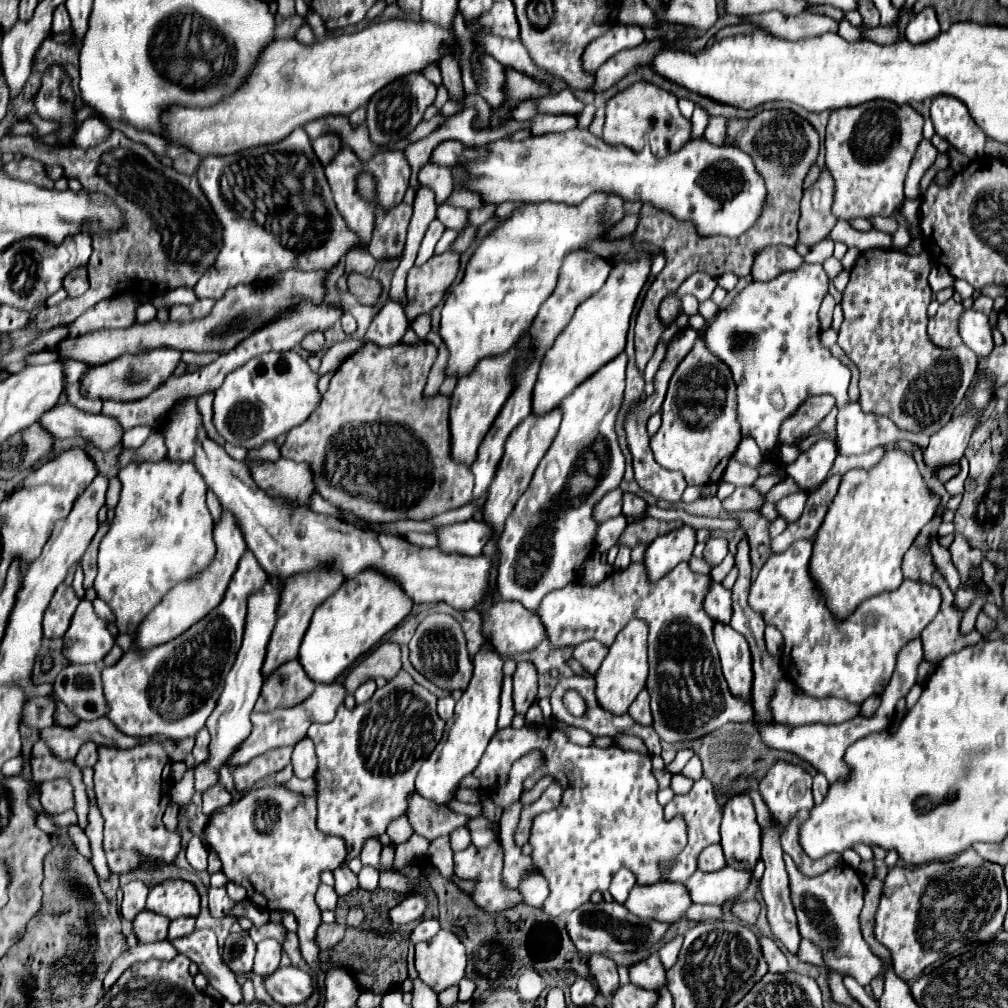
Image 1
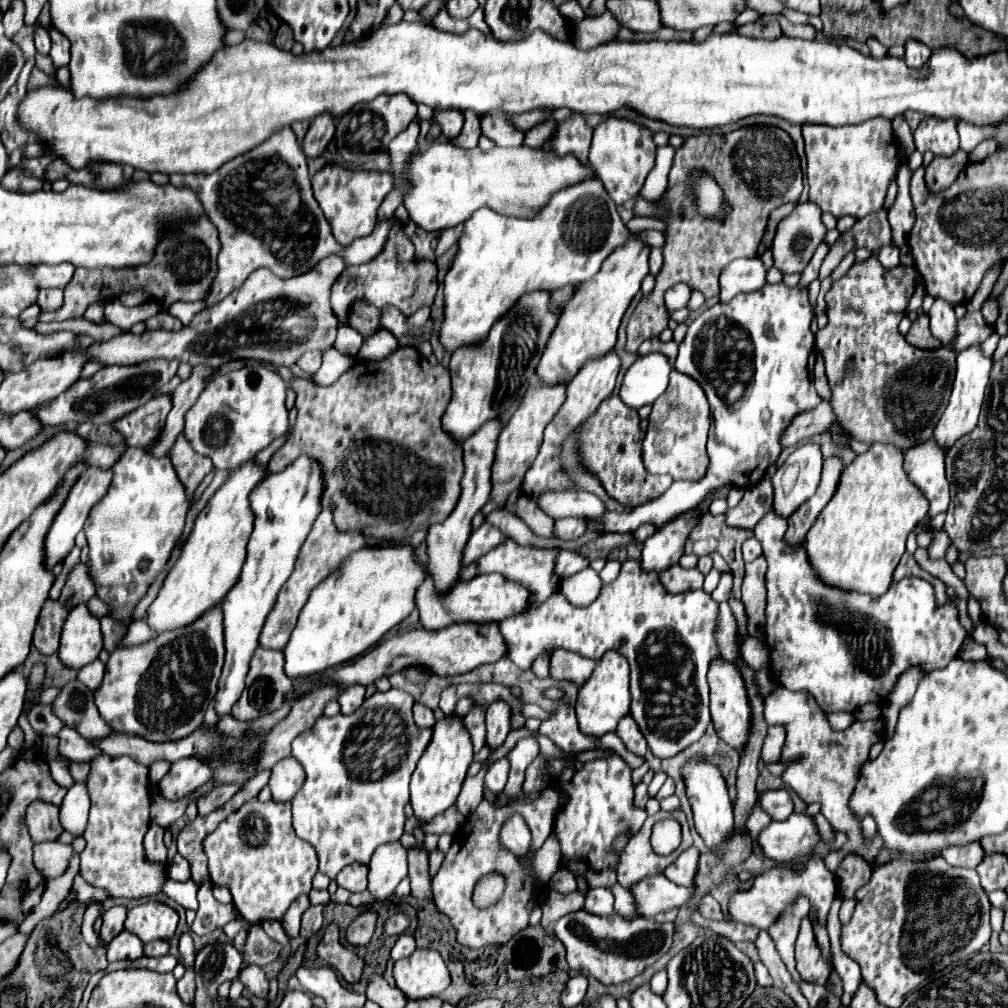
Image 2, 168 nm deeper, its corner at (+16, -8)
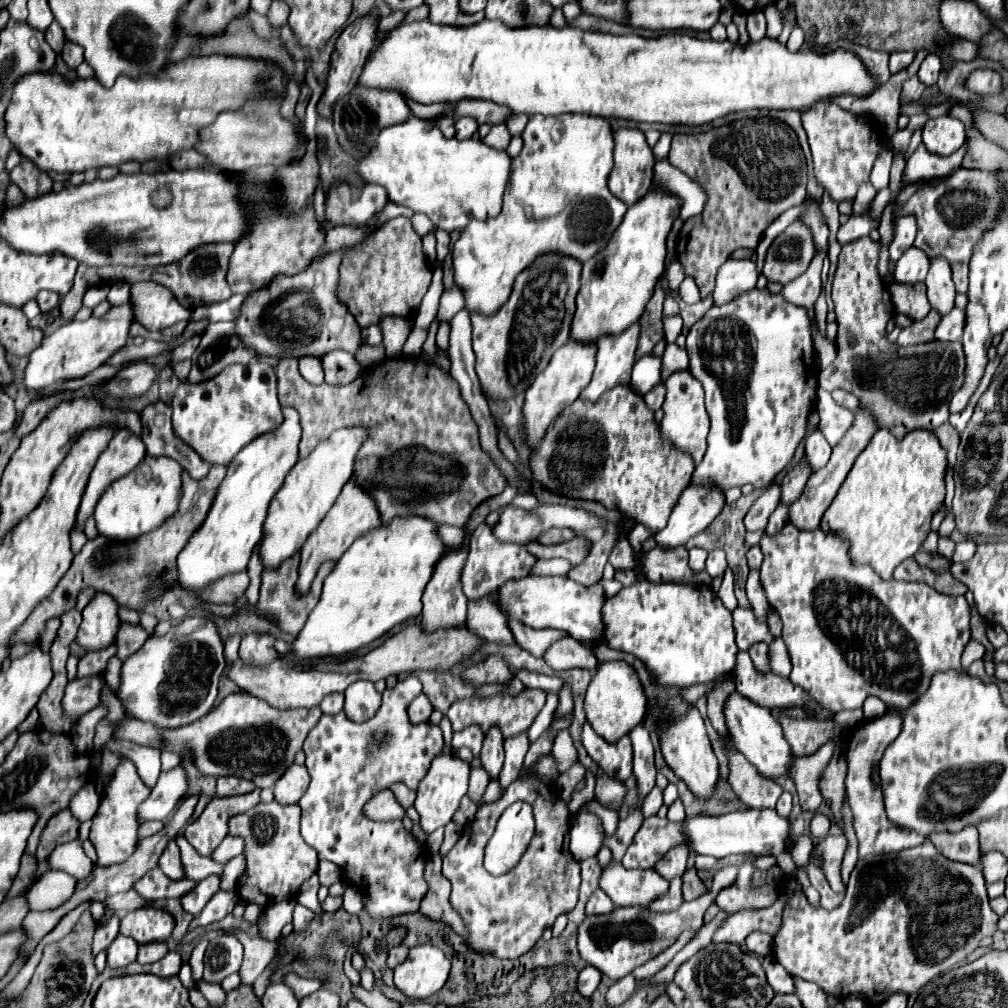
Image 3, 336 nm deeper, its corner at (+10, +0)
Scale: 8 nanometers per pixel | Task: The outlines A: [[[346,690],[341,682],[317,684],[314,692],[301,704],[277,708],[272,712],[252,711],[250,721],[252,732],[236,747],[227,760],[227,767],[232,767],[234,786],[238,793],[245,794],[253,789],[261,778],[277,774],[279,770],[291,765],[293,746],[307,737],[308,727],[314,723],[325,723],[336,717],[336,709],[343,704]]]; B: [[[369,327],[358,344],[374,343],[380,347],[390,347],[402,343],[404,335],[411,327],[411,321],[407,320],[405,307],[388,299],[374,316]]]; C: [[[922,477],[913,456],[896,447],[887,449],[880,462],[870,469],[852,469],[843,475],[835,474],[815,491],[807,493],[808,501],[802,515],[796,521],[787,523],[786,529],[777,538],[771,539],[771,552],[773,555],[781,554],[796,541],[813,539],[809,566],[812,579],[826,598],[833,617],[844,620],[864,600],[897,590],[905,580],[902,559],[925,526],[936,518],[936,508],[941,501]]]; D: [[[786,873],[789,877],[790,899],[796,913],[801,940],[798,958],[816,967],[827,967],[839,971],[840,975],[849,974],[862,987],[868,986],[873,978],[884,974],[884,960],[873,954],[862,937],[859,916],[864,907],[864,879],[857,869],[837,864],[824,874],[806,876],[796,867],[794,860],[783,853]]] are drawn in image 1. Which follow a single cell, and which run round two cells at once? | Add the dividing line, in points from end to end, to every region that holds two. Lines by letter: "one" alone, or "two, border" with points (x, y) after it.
A: two, border (292, 747), (290, 745), (274, 747), (256, 755), (246, 763), (232, 768)
B: one
C: two, border (843, 475), (828, 507), (813, 539)
D: two, border (803, 939), (810, 939), (819, 946), (826, 966)

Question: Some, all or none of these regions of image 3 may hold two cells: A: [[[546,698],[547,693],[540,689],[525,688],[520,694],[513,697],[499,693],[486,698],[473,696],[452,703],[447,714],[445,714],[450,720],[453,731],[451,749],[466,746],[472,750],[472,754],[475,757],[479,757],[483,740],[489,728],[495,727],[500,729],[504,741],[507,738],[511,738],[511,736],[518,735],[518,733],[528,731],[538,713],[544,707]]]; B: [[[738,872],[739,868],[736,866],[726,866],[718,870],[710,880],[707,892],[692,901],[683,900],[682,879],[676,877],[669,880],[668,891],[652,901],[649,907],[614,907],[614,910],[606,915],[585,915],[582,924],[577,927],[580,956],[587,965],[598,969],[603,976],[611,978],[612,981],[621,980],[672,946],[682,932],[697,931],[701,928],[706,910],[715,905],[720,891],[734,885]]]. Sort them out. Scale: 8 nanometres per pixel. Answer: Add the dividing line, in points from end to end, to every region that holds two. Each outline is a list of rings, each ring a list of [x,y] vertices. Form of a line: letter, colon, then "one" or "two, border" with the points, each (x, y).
A: two, border (453, 733), (475, 724), (484, 735)
B: two, border (685, 901), (670, 911), (659, 912), (648, 908)

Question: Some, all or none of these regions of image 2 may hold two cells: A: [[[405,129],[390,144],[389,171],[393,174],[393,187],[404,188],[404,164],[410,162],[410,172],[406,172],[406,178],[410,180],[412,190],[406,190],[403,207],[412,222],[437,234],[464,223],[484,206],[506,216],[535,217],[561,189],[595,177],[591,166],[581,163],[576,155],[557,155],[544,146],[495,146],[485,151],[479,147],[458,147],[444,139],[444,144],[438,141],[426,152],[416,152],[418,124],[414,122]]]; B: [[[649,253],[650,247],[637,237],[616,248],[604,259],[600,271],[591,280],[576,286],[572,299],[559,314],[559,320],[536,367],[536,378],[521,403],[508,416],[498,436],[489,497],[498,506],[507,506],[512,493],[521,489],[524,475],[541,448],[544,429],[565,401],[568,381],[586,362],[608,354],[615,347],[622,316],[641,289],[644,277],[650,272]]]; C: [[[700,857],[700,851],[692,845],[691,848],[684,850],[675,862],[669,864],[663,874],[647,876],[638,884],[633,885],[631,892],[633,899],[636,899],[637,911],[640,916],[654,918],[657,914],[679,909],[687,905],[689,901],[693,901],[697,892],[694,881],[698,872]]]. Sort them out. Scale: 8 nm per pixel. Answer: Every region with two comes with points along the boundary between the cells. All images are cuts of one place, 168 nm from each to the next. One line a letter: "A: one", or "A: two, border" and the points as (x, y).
A: one
B: two, border (536, 378), (548, 385), (565, 385)
C: two, border (663, 874), (667, 879), (680, 885), (693, 885)

